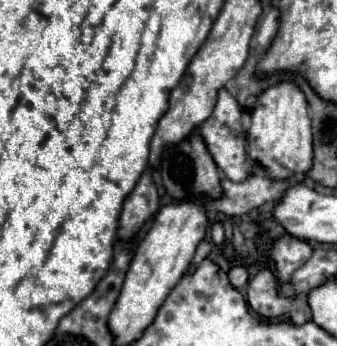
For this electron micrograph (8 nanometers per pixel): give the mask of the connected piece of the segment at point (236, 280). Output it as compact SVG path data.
M241 265L231 267L229 279L231 279L231 285L233 285L233 287L239 287L239 289L241 289L241 287L245 287L247 281L249 281L249 271L247 271L245 267L241 267Z

